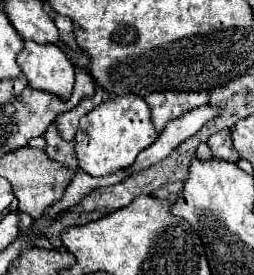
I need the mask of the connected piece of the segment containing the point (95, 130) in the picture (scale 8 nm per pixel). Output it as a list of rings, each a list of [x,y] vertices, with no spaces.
[[[134,93],[112,97],[94,107],[78,125],[78,133],[74,137],[78,167],[88,175],[110,175],[118,169],[130,167],[138,153],[150,147],[156,137],[158,133],[150,121],[150,109],[142,97],[134,97]]]

